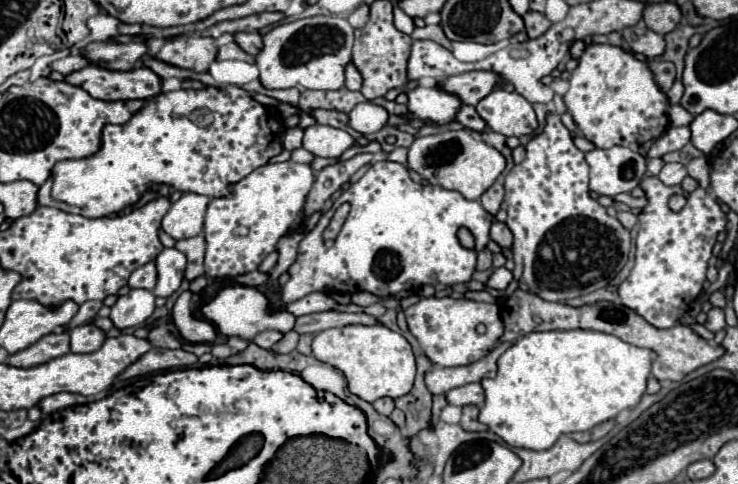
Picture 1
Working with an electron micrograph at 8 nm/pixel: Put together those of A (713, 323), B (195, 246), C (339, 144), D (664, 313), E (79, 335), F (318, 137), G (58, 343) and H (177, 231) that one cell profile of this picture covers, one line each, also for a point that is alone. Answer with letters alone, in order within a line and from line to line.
A
B
C F
D
E
G
H

